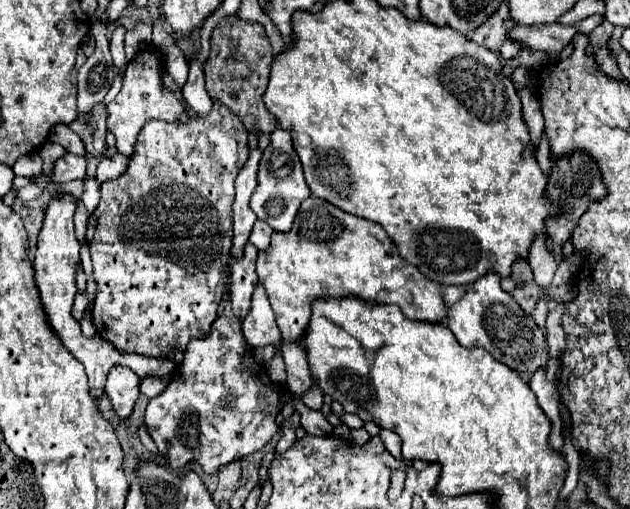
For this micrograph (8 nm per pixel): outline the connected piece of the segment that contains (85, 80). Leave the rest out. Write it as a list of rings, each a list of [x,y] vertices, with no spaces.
[[[92,17],[92,37],[96,39],[96,49],[78,69],[78,109],[82,115],[88,115],[92,107],[104,99],[114,81],[106,27],[96,21],[96,17]]]

